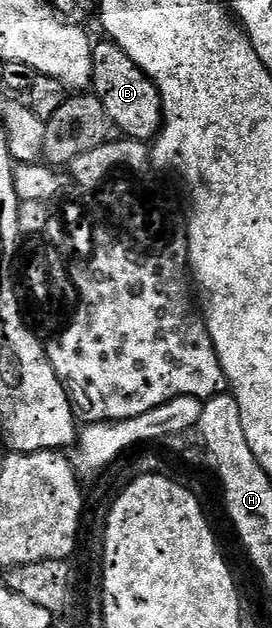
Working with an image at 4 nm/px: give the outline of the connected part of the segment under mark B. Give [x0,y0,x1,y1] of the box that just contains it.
[91,40,163,143]

